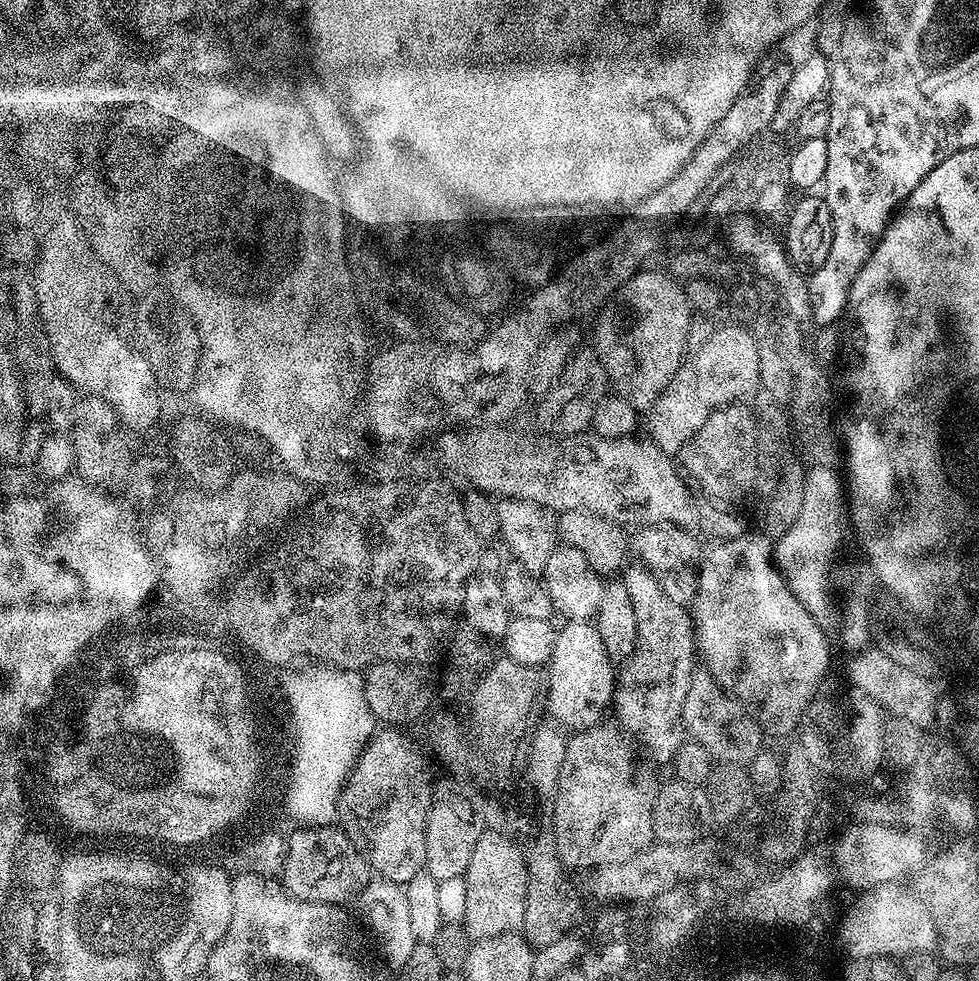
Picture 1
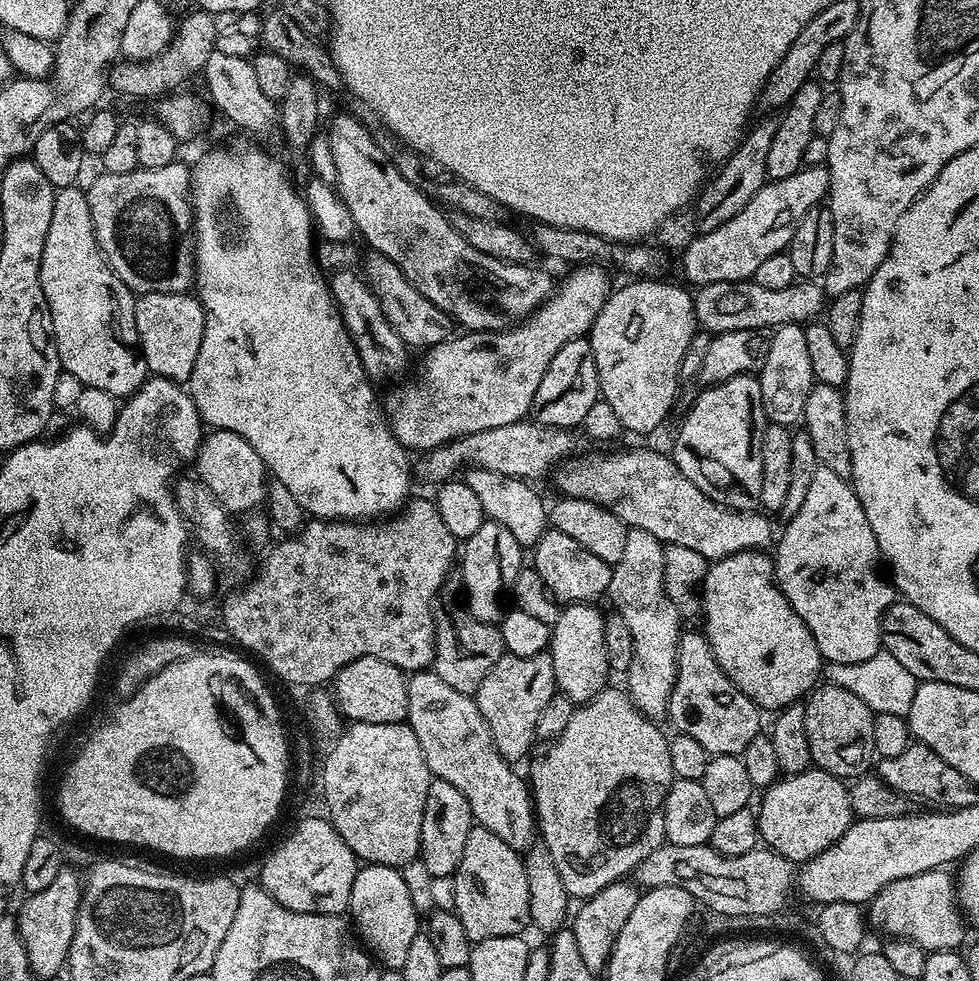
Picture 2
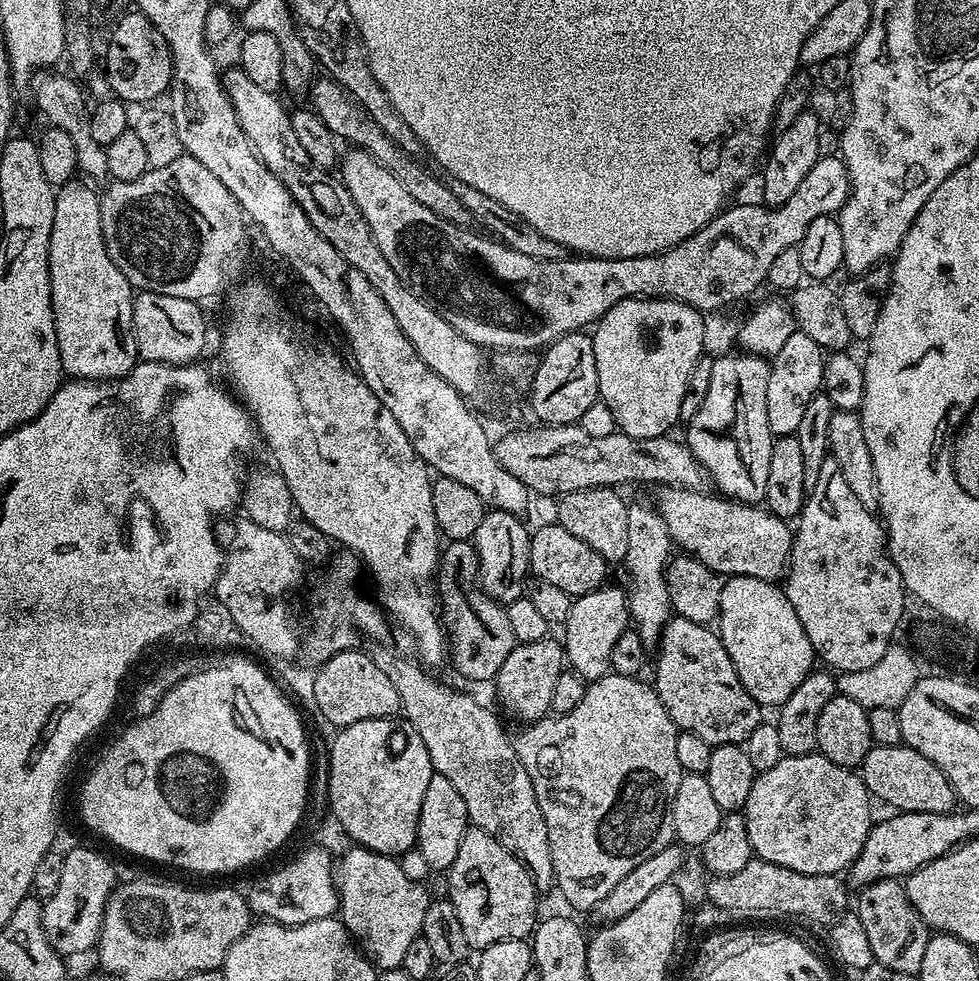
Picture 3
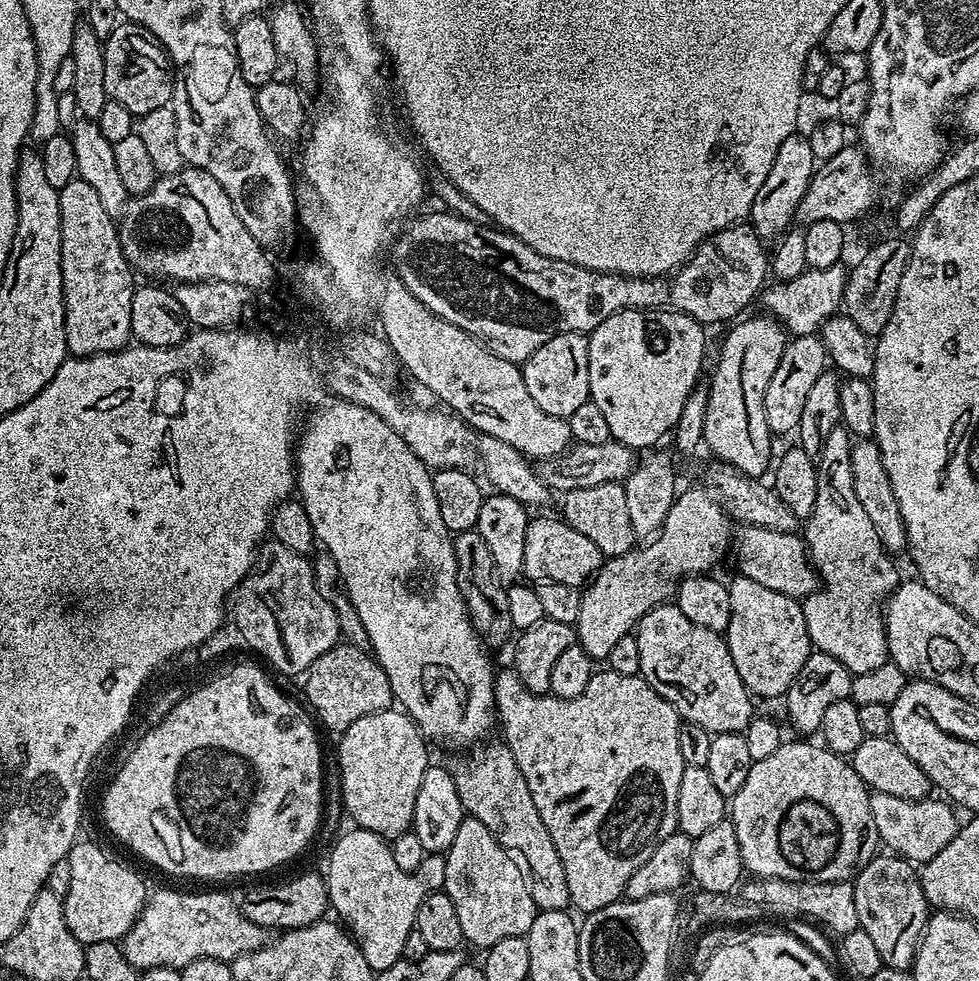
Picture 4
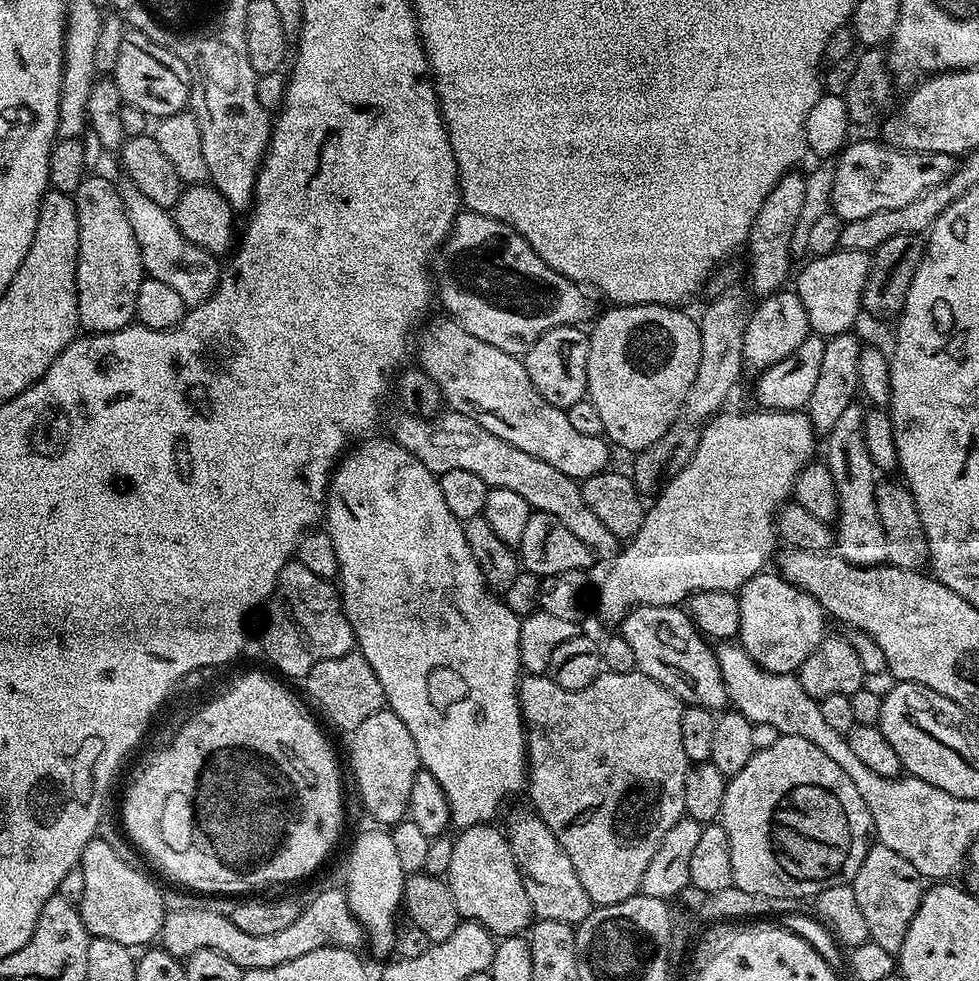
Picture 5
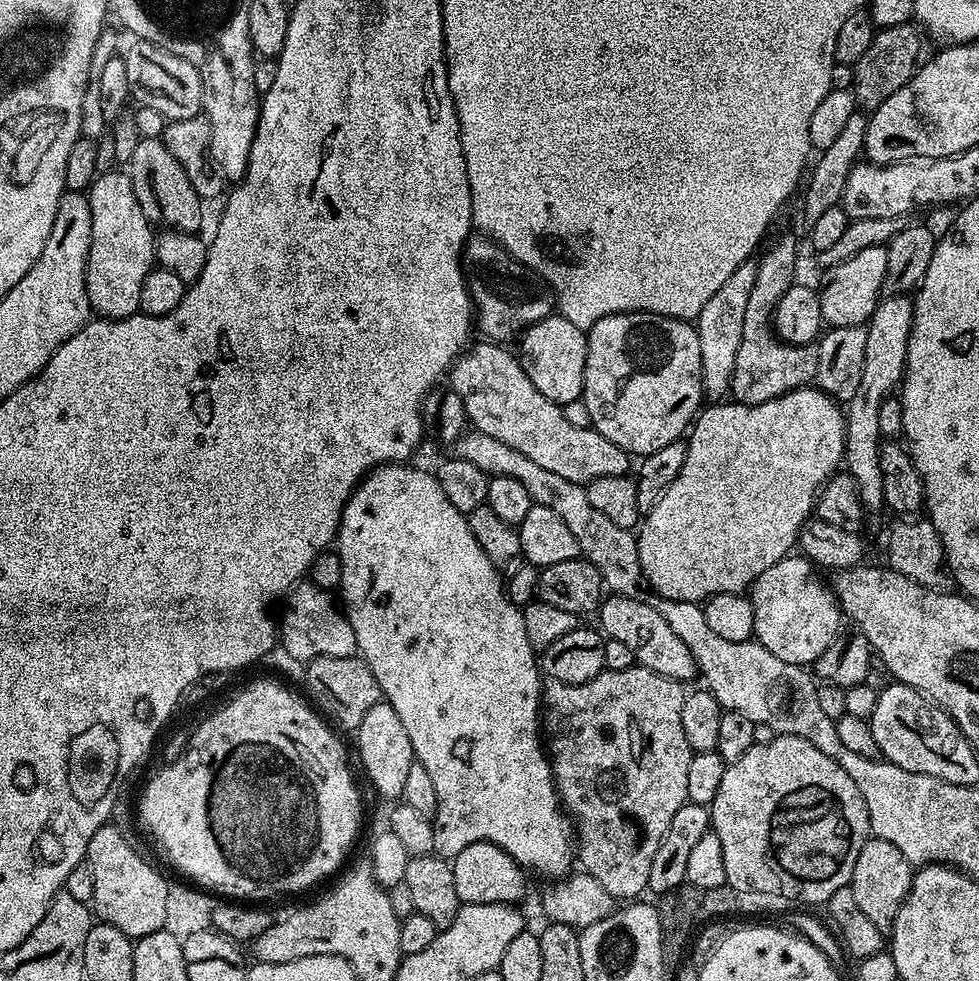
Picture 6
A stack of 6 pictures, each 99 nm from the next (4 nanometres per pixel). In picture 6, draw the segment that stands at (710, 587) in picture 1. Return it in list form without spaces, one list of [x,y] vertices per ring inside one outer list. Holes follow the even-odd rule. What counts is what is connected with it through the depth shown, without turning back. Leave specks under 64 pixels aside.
[[[789,554],[774,562],[770,570],[762,570],[751,593],[756,643],[766,646],[774,658],[782,658],[787,664],[815,665],[822,650],[841,635],[842,613],[836,593],[831,587],[824,588],[819,575],[811,560]]]

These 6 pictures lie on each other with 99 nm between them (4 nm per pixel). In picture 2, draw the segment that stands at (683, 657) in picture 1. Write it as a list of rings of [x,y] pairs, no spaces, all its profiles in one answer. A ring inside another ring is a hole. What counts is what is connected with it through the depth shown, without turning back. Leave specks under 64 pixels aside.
[[[628,528],[626,547],[622,558],[612,569],[607,599],[612,599],[615,611],[626,618],[630,634],[634,634],[634,658],[626,673],[626,691],[634,706],[644,715],[660,718],[668,711],[668,699],[676,681],[676,659],[678,642],[682,635],[680,611],[670,602],[664,585],[664,549],[654,534],[646,530]]]

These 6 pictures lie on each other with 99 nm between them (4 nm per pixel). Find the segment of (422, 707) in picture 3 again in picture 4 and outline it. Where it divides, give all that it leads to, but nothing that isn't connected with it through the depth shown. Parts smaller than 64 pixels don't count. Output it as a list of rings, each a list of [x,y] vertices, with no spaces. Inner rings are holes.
[[[492,743],[477,747],[468,754],[473,756],[466,757],[454,768],[452,776],[458,786],[458,798],[462,798],[465,813],[471,819],[482,822],[482,826],[486,826],[486,830],[490,830],[490,834],[494,834],[496,841],[514,858],[537,909],[567,909],[570,901],[566,870],[562,870],[558,850],[554,850],[554,838],[550,838],[550,830],[546,830],[542,817],[538,815],[538,806],[534,806],[534,798],[530,798],[530,786],[526,786],[526,778],[522,778],[522,770],[518,770],[514,754],[510,754],[507,744]]]

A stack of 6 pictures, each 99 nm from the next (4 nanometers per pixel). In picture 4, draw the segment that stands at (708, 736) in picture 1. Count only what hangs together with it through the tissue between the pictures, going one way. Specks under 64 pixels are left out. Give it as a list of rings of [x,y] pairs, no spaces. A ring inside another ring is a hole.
[[[665,602],[651,608],[637,622],[634,635],[642,662],[640,675],[674,706],[683,723],[702,726],[702,730],[713,734],[744,732],[754,717],[754,697],[738,678],[727,639],[721,633],[690,622],[675,603]]]

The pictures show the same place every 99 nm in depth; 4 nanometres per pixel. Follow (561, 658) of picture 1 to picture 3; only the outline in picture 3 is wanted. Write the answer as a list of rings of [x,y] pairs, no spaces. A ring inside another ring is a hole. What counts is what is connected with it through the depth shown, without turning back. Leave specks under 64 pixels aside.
[[[601,586],[593,592],[575,597],[570,608],[570,618],[566,618],[562,625],[562,643],[567,667],[585,682],[609,675],[610,650],[614,650],[614,642],[618,642],[618,634],[630,627],[625,589],[608,587]]]

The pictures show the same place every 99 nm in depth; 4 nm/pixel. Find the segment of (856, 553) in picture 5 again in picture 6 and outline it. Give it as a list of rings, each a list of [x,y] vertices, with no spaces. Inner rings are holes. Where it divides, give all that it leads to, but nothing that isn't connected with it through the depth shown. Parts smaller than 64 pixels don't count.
[[[885,295],[866,325],[866,362],[862,365],[862,382],[852,400],[846,404],[846,438],[844,459],[846,470],[860,487],[860,497],[865,513],[884,512],[886,505],[882,494],[882,462],[878,430],[878,414],[882,402],[901,387],[906,366],[906,350],[912,333],[914,300],[911,295]]]

